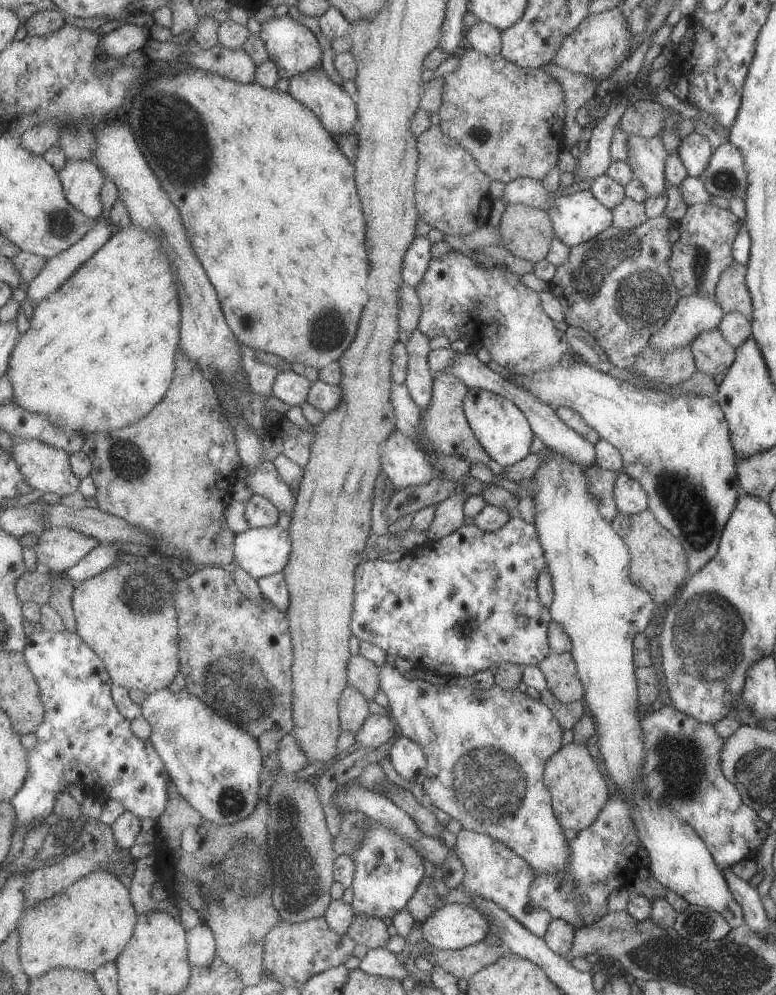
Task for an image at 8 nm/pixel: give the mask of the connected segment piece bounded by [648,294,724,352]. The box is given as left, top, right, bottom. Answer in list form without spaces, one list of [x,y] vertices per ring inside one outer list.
[[[681,296],[665,325],[649,338],[649,346],[657,352],[688,346],[703,332],[719,325],[723,317],[721,306],[709,296]]]

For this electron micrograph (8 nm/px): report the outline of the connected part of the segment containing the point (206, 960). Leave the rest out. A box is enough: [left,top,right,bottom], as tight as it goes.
[187,923,218,967]

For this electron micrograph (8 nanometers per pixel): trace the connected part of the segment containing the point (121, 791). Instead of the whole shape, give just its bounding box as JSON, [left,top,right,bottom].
[11,629,172,831]

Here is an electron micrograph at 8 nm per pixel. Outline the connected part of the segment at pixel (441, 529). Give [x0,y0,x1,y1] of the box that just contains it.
[427,479,465,541]

